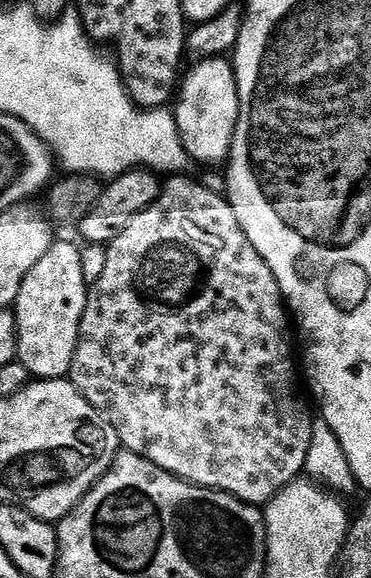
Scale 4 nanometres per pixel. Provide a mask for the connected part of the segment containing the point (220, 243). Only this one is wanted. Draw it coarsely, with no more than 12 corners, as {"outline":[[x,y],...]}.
{"outline":[[172,174],[69,382],[126,450],[266,505],[316,416],[269,265]]}

